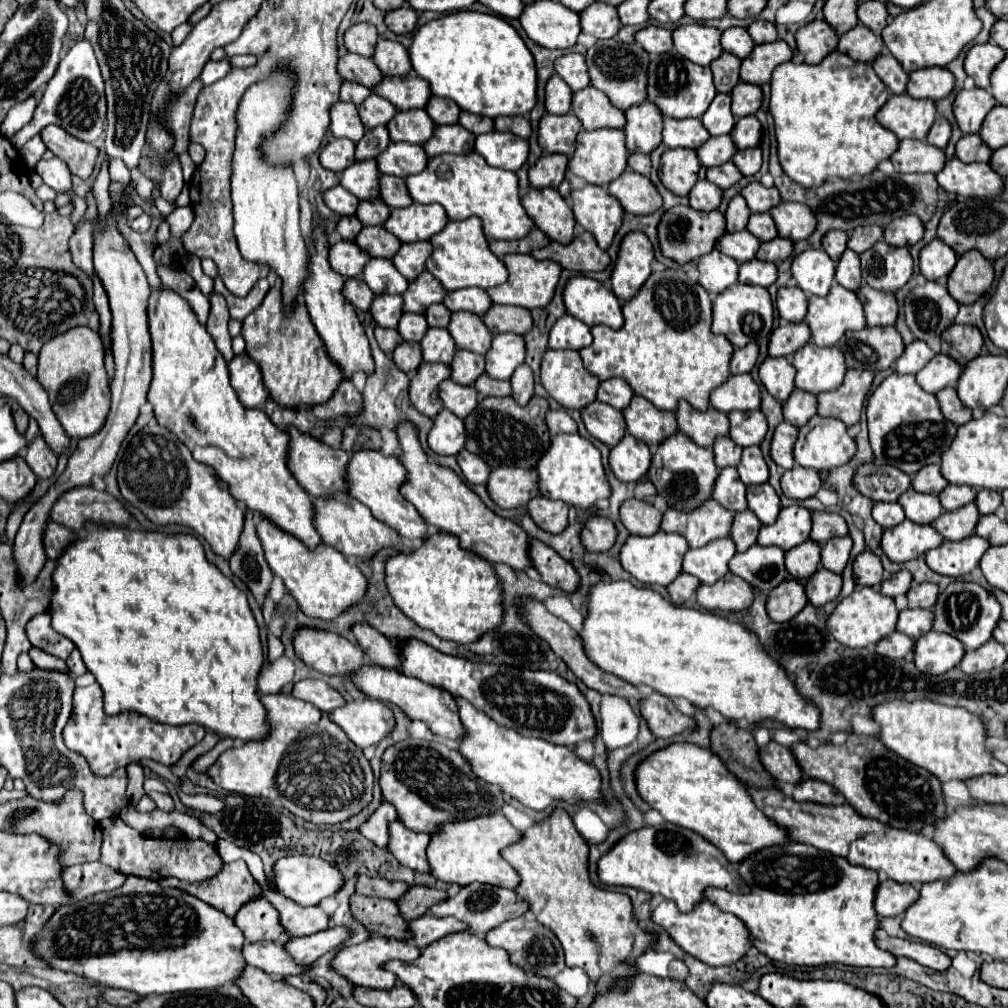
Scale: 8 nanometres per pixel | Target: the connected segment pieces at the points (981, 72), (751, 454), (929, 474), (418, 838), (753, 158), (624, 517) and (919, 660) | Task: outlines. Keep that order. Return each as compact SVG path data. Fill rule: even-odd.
M994 42L986 44L974 44L964 58L964 70L966 74L976 82L978 88L988 88L990 86L990 72L1000 64L1000 60L1006 56L1000 46Z
M748 446L742 450L740 464L736 466L740 480L750 486L750 484L764 484L768 480L768 466L764 462L764 456L758 446Z
M936 464L920 468L912 480L912 488L916 492L928 492L928 494L940 494L940 490L944 490L946 484L948 482L944 480L944 476L940 474L940 468Z
M392 822L390 826L388 850L398 858L402 866L408 866L416 872L430 872L430 864L426 860L428 842L430 834L412 832L400 822Z
M746 148L746 150L738 150L734 156L732 156L732 162L738 166L738 170L744 174L744 176L752 176L760 170L762 166L762 152L760 148Z
M630 498L620 506L620 520L630 534L648 536L660 528L660 510L656 510L650 502Z
M928 632L920 636L914 644L914 664L926 674L944 674L960 662L964 656L964 646L950 634Z

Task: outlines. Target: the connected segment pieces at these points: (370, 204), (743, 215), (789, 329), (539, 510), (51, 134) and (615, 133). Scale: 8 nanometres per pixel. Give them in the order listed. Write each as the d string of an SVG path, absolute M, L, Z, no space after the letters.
M364 200L358 204L356 216L364 226L374 226L374 224L384 224L390 214L390 208L382 200Z
M740 194L734 196L728 204L728 210L726 210L726 230L728 232L744 230L746 222L748 222L748 216L750 216L750 210L746 206L746 200Z
M804 322L778 326L778 328L774 328L774 332L770 336L768 354L770 356L792 356L808 340L810 340L808 326L804 326Z
M536 496L528 502L528 514L536 522L536 526L550 534L560 534L560 530L568 526L568 504L564 502Z
M46 126L40 132L40 136L42 136L44 144L48 146L48 150L66 162L68 170L74 176L78 176L82 180L92 176L94 162L98 156L98 150L94 144L82 142L58 126Z
M598 128L592 132L580 130L576 136L576 152L568 160L568 170L584 178L588 184L608 186L626 170L628 150L624 150L624 132L614 128Z

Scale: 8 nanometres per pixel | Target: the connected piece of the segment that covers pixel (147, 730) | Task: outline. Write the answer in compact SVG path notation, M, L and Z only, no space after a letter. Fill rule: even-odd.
M98 684L74 690L74 710L62 732L64 744L82 754L96 776L110 776L114 770L128 766L134 760L154 760L164 766L174 766L186 750L204 738L200 726L160 726L150 718L136 718L134 714L104 714L104 694Z

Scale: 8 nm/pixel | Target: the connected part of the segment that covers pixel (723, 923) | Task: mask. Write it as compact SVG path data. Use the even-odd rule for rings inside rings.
M662 900L660 906L656 906L654 912L652 912L652 920L656 924L664 926L666 932L674 938L674 942L682 950L686 950L688 954L696 956L698 960L702 960L702 962L706 962L710 966L736 964L752 948L748 928L744 926L744 922L734 914L722 912L720 908L716 908L708 900L700 902L700 906L696 906L696 910L692 910L692 914L680 912L672 900Z

